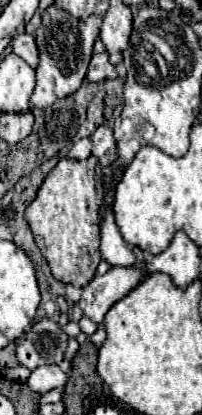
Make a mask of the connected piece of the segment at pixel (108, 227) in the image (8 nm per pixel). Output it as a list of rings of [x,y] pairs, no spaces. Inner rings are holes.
[[[106,190],[106,206],[108,210],[104,212],[104,222],[100,226],[100,254],[102,260],[106,260],[110,266],[132,266],[138,260],[134,258],[130,246],[122,240],[120,230],[116,228],[114,216],[112,216],[112,196],[114,190]]]

